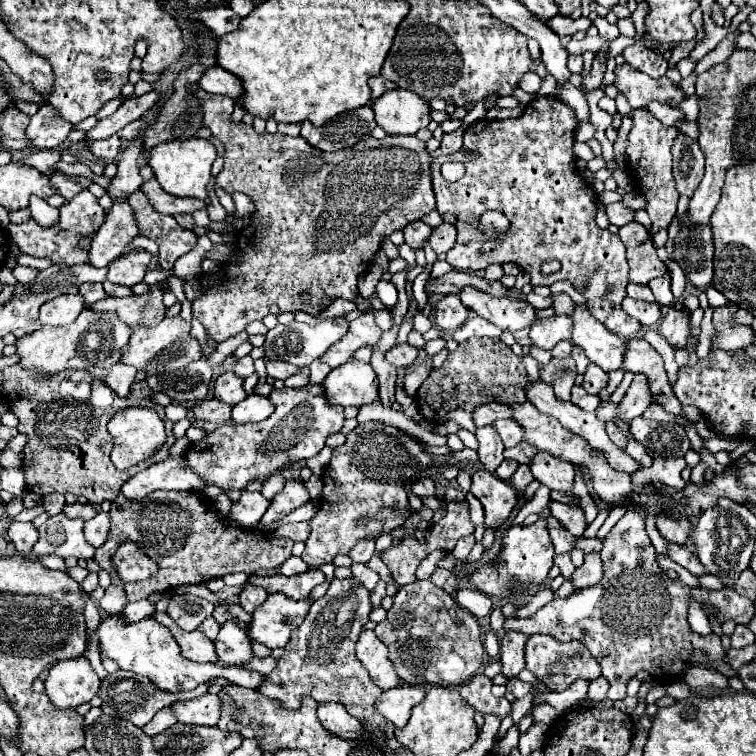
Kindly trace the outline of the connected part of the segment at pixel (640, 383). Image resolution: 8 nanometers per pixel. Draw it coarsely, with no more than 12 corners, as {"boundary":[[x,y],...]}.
{"boundary":[[635,373],[619,403],[619,419],[639,417],[653,393],[647,375]]}

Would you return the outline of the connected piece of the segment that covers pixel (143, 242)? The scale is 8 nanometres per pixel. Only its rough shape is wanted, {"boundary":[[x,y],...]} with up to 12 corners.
{"boundary":[[143,236],[135,239],[122,254],[133,248],[143,248],[157,258],[158,245],[153,240]]}

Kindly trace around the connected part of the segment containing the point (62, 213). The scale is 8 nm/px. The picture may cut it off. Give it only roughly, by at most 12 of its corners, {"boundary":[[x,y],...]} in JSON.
{"boundary":[[83,189],[59,221],[9,223],[7,235],[23,253],[55,265],[89,263],[89,247],[105,213]]}

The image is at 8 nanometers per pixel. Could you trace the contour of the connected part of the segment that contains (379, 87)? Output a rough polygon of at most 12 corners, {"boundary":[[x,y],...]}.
{"boundary":[[385,77],[369,79],[371,103],[391,87]]}

